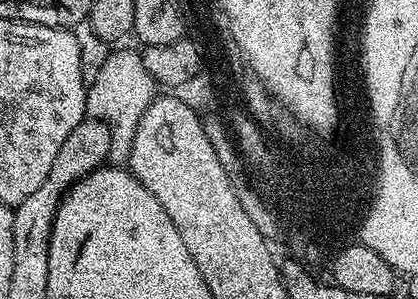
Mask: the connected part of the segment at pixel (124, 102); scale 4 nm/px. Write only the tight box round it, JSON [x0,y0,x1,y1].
[86,46,156,166]

